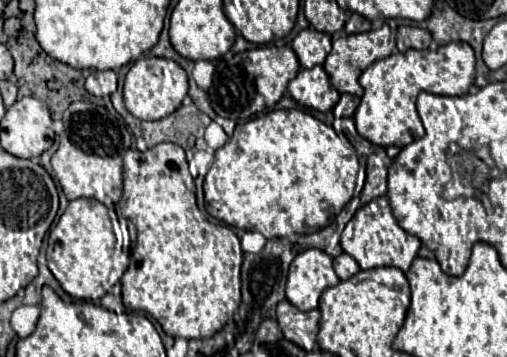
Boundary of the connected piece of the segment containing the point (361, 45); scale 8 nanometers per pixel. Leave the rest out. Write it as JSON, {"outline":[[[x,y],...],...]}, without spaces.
{"outline":[[[384,24],[376,30],[370,32],[362,32],[362,34],[342,34],[338,40],[332,42],[332,52],[328,54],[326,62],[324,62],[324,70],[332,82],[332,86],[340,92],[340,94],[354,94],[354,96],[362,96],[362,86],[358,84],[358,76],[376,60],[386,58],[394,52],[394,40],[392,40],[392,32],[390,26]]]}

